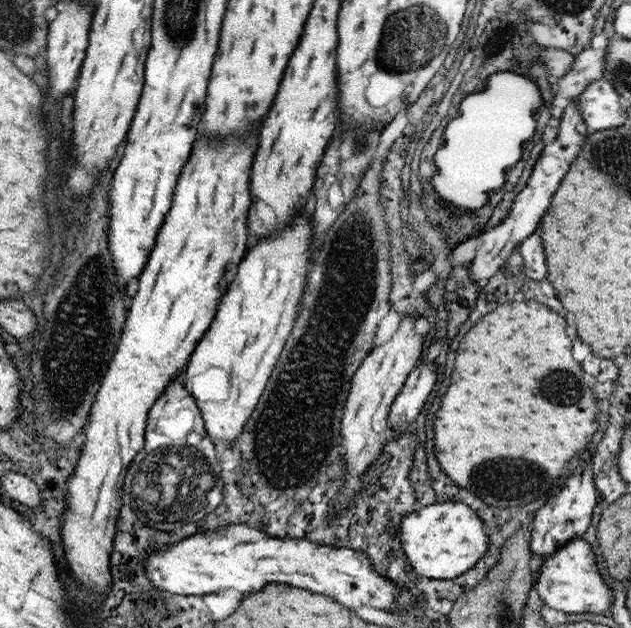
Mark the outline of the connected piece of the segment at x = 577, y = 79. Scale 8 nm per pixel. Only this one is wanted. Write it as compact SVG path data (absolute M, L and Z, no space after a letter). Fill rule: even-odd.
M588 47L574 56L574 67L557 83L554 97L574 99L584 93L586 87L595 80L605 79L607 48L592 49Z

